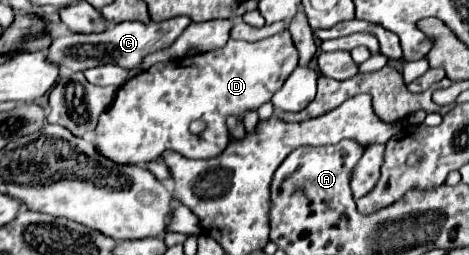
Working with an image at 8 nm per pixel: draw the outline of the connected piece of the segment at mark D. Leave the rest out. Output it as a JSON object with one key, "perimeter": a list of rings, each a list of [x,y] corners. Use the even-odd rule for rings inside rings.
{"perimeter":[[[281,31],[277,35],[271,35],[255,43],[229,39],[229,43],[217,51],[213,49],[193,57],[157,63],[149,67],[147,71],[141,71],[139,75],[131,77],[119,89],[113,105],[99,117],[95,145],[99,153],[105,153],[105,157],[113,159],[115,163],[143,165],[159,157],[165,149],[173,149],[191,159],[217,157],[225,149],[225,143],[229,141],[229,131],[225,131],[225,119],[229,115],[243,117],[247,109],[257,109],[259,105],[269,101],[271,95],[277,89],[281,89],[281,85],[285,83],[285,79],[293,73],[297,65],[299,65],[299,53],[297,53],[297,47],[293,45],[289,31]],[[195,119],[207,123],[207,129],[197,137],[189,131],[189,123]]]}

